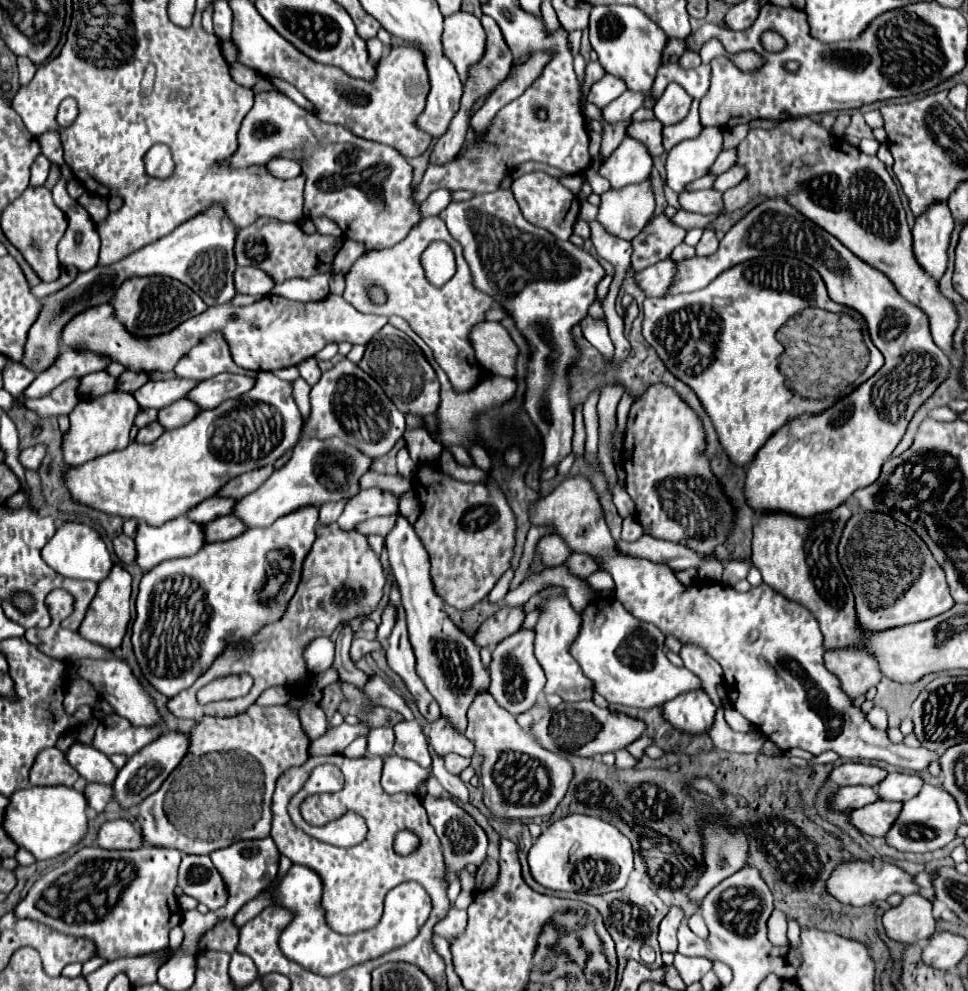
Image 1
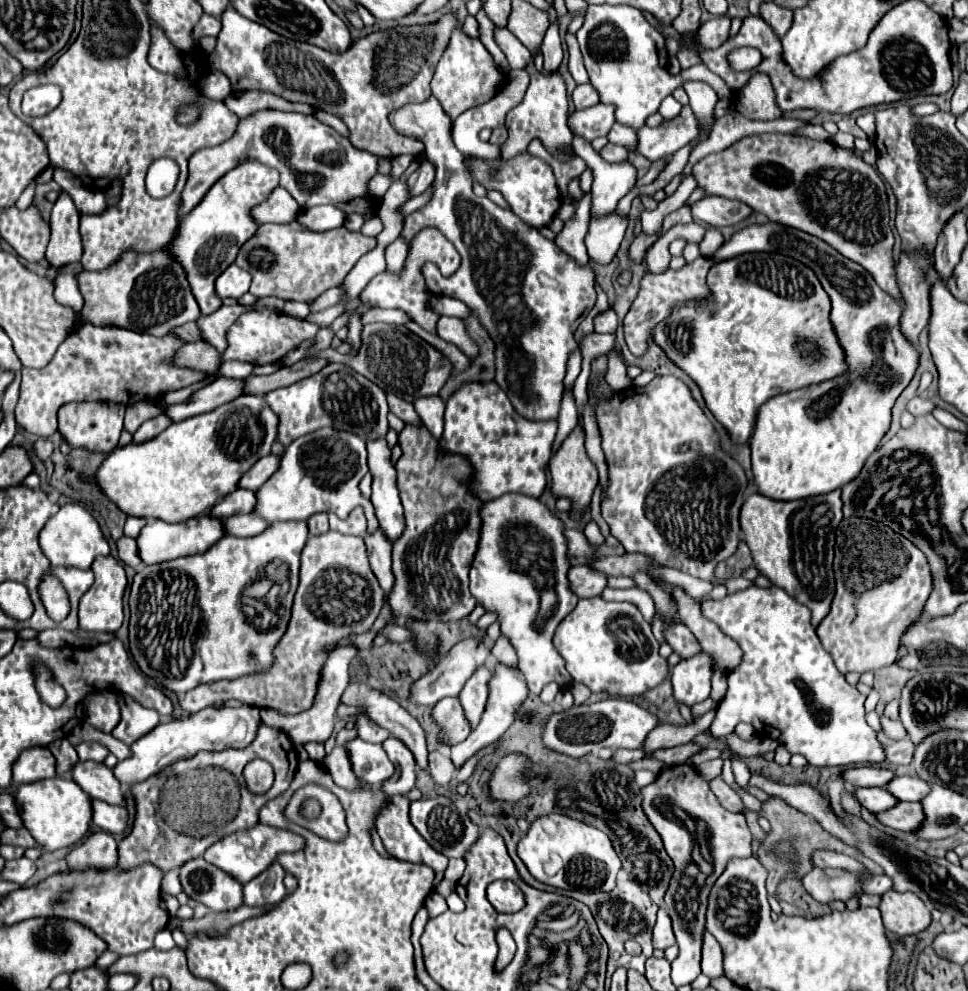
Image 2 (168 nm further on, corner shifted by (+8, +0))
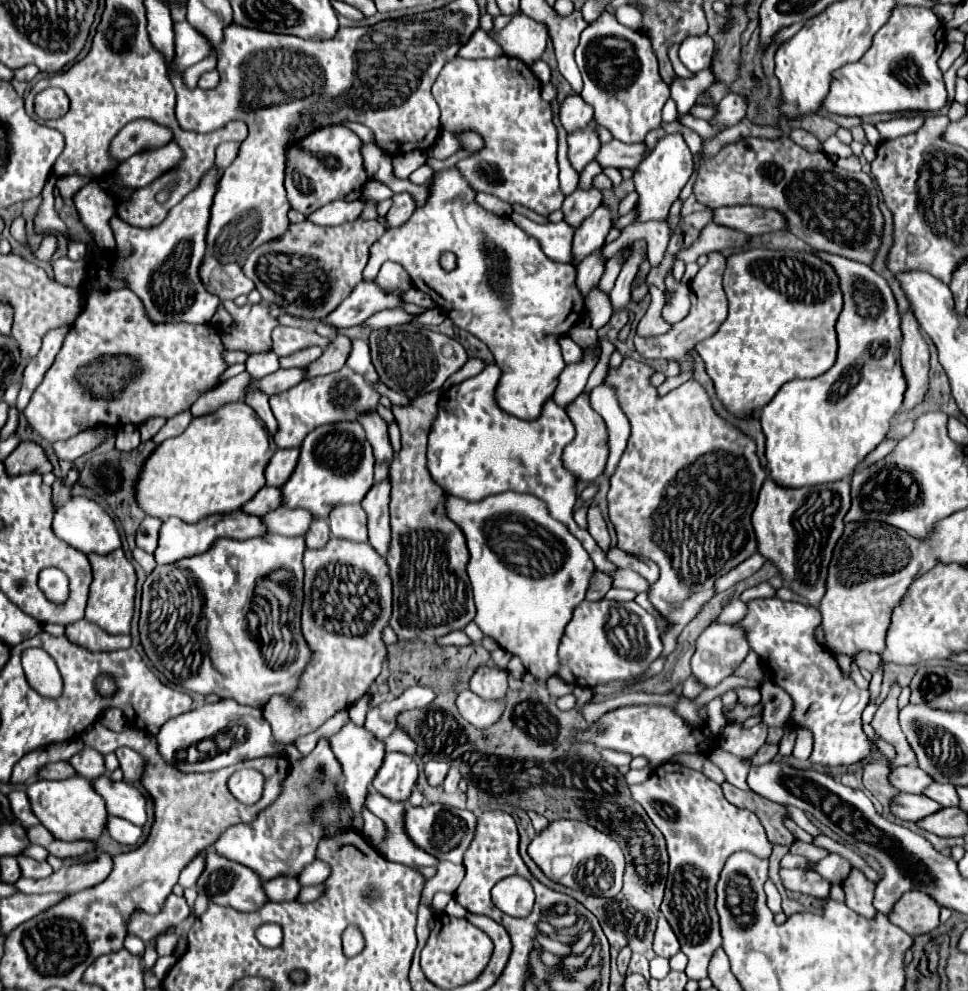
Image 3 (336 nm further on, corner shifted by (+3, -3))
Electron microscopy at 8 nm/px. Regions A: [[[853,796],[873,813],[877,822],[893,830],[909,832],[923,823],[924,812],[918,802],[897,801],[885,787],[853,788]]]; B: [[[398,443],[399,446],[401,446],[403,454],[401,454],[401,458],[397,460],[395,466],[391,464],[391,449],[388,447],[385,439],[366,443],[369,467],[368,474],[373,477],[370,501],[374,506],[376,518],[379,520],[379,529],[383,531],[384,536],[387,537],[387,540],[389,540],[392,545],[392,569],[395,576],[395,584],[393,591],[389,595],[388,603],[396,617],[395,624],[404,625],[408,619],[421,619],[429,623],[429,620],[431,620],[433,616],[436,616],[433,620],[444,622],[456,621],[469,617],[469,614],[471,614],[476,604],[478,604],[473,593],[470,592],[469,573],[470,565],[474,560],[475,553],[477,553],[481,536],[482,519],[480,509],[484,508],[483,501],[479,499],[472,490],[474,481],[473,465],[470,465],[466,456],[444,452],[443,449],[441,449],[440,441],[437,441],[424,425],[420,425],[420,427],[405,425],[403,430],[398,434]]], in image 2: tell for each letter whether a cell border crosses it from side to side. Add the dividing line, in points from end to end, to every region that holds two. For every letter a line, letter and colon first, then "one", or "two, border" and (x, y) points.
A: two, border (898, 802), (886, 810), (873, 813)
B: two, border (394, 466), (395, 485), (400, 504), (403, 508), (404, 529), (401, 535), (391, 544)

